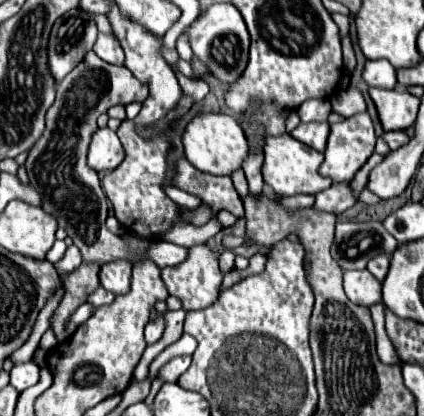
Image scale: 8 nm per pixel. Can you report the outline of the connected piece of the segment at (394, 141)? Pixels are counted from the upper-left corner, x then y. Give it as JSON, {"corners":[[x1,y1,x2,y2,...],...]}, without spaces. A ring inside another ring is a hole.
{"corners":[[384,132,380,138,390,146,390,150,396,150,408,142,408,136,404,132]]}

